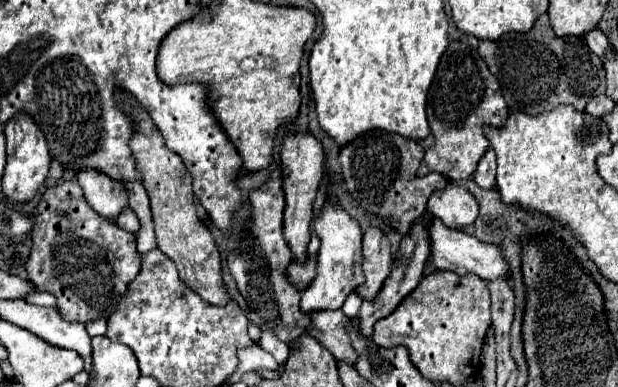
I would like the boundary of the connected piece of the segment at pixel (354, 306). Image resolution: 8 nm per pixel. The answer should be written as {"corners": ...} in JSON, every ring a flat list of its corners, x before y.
{"corners":[[352,292,352,294,346,298,346,302,344,302,344,306,342,306,342,312,344,312,348,318,354,318,354,316,358,314,358,310,360,310,360,304,362,304,362,298,360,298,356,292]]}

